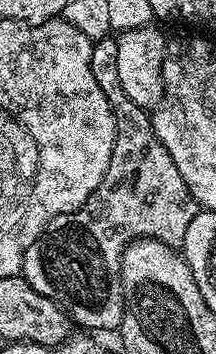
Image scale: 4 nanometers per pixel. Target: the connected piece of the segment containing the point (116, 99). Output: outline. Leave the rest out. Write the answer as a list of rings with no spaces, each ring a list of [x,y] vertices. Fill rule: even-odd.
[[[109,35],[100,40],[93,40],[90,55],[90,71],[94,71],[94,80],[106,95],[116,120],[114,135],[114,151],[110,155],[110,167],[106,167],[106,175],[102,175],[102,183],[72,213],[63,213],[52,217],[42,235],[24,252],[24,280],[38,291],[38,295],[46,295],[57,307],[63,309],[81,330],[116,329],[124,323],[124,288],[120,285],[120,260],[124,249],[137,237],[153,237],[159,241],[167,241],[176,247],[186,235],[186,227],[190,227],[190,219],[198,212],[196,200],[190,195],[186,183],[182,183],[182,175],[178,175],[178,167],[174,167],[174,159],[162,147],[158,135],[152,126],[149,110],[138,107],[126,91],[122,91],[122,82],[118,80],[118,43],[116,37]]]

